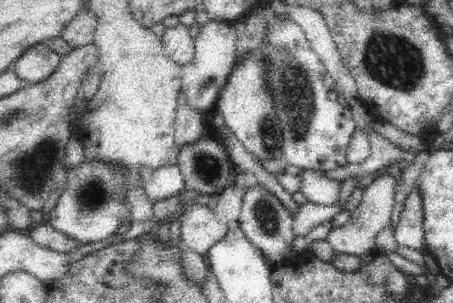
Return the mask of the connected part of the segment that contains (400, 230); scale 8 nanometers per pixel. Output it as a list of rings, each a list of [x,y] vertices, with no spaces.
[[[415,186],[406,198],[401,212],[401,221],[394,228],[394,237],[400,246],[407,246],[413,250],[425,253],[424,241],[424,213],[423,195],[421,189]]]

